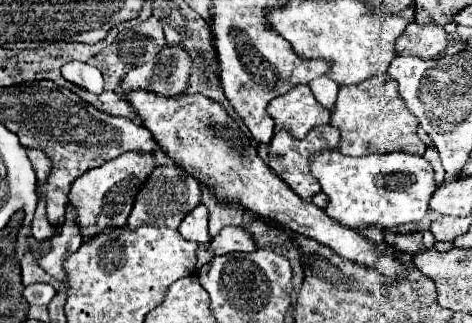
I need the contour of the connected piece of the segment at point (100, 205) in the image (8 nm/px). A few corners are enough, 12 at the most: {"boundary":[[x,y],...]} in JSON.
{"boundary":[[126,151],[76,179],[68,203],[84,241],[124,227],[158,167]]}

